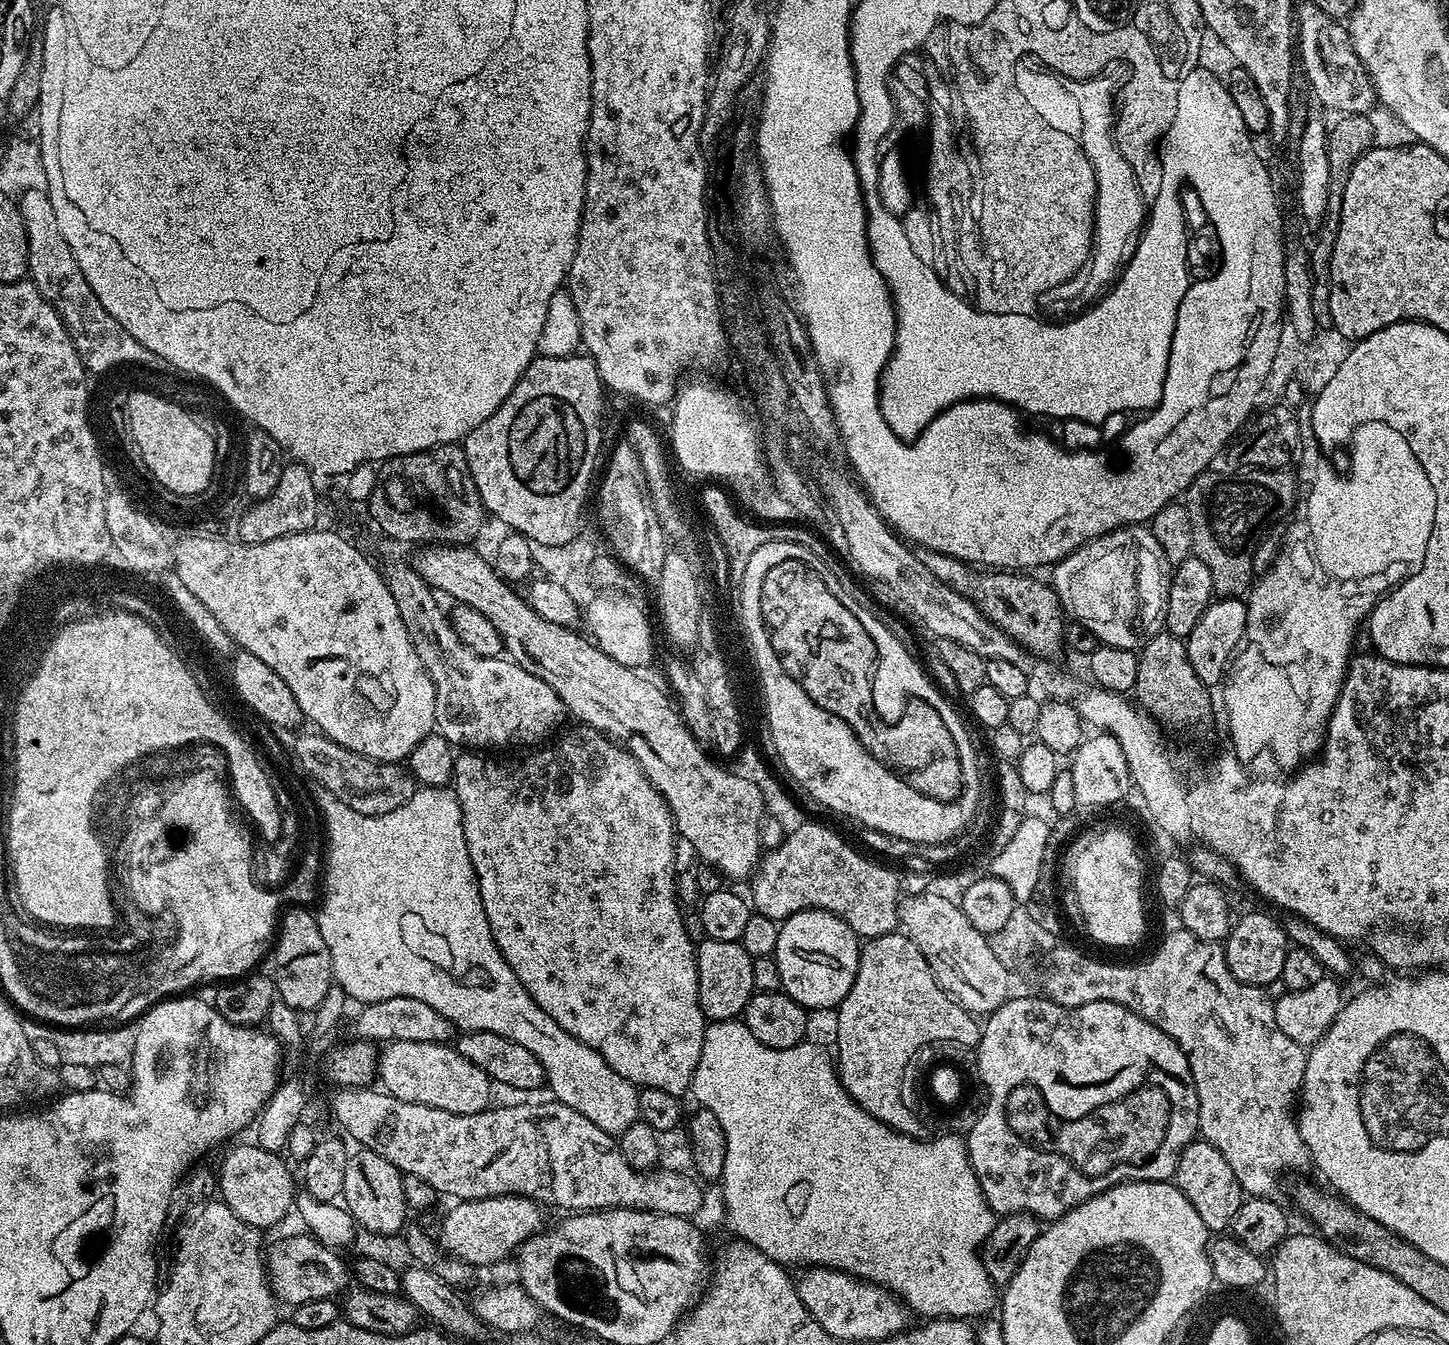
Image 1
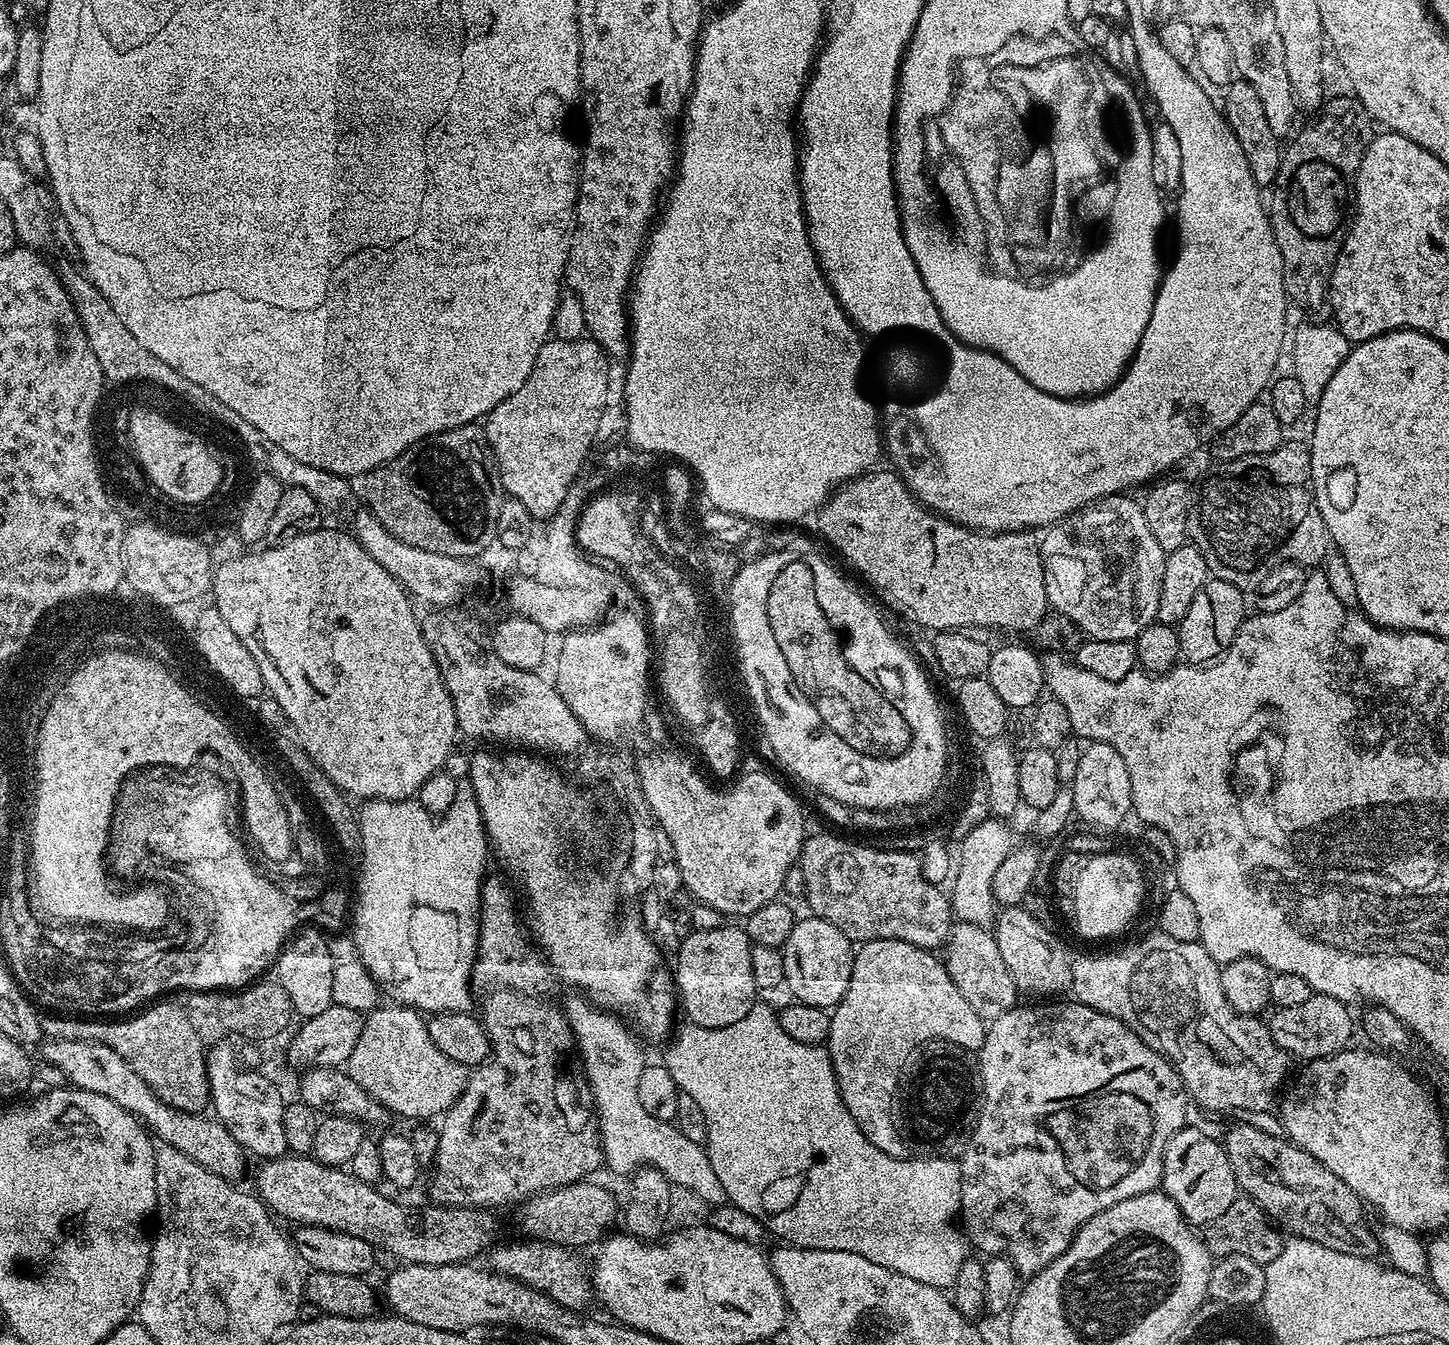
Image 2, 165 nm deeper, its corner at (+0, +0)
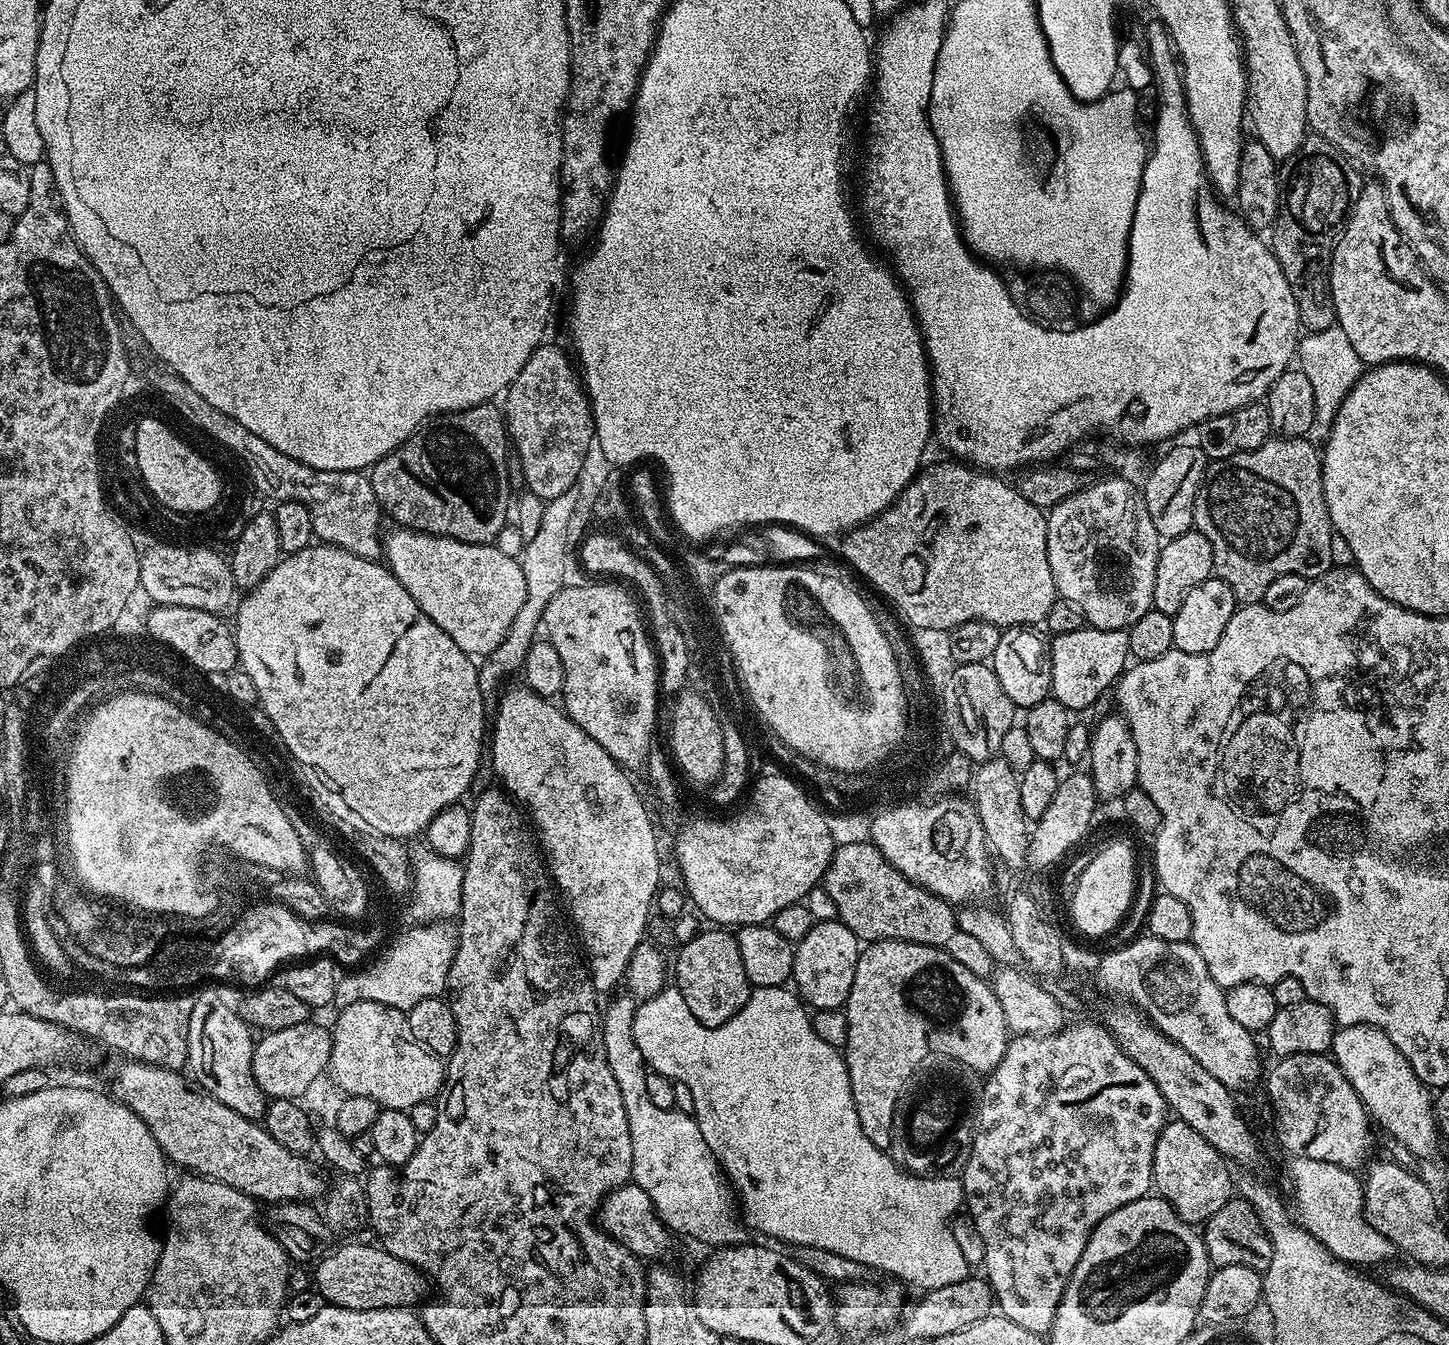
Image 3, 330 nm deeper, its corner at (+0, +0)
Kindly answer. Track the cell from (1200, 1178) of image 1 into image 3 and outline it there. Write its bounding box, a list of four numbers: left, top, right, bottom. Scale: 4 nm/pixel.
[1152,1118,1234,1226]

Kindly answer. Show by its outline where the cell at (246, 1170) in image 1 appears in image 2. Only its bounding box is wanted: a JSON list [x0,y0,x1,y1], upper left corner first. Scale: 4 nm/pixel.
[43,1039,246,1182]

